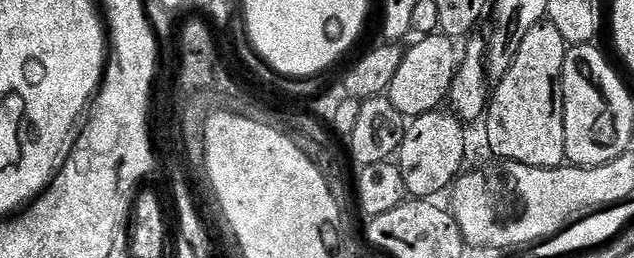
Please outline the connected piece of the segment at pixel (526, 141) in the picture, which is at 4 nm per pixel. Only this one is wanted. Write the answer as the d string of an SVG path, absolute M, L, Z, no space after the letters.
M549 20L538 21L521 39L509 71L494 86L485 114L487 145L511 165L558 169L567 161L563 118L563 64L569 46Z

